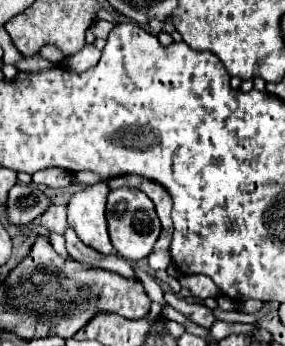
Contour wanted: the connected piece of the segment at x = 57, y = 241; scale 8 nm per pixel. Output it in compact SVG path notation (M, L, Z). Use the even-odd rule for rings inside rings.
M50 232L50 243L52 244L54 251L64 257L64 259L70 259L68 251L66 251L66 245L64 245L64 237L62 235L56 235L54 232Z

